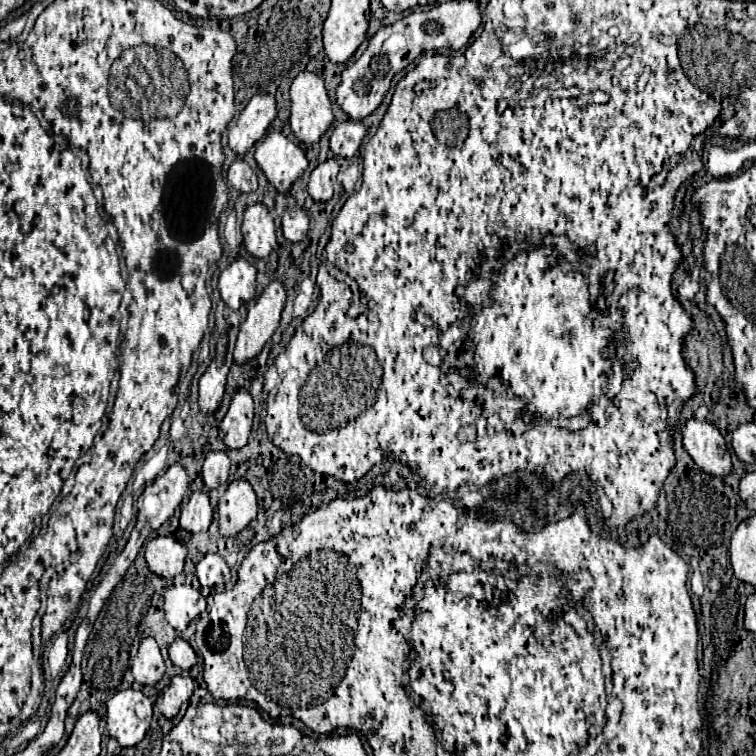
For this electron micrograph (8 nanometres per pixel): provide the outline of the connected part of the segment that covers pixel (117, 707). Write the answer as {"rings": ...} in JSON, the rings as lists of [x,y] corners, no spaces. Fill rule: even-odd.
{"rings":[[[136,689],[118,691],[106,703],[108,733],[120,747],[134,747],[140,743],[152,721],[152,701]]]}

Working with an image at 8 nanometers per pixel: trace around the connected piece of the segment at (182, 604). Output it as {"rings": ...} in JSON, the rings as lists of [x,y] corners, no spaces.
{"rings":[[[170,585],[164,593],[166,621],[176,629],[184,631],[188,623],[198,617],[200,593],[192,585]]]}

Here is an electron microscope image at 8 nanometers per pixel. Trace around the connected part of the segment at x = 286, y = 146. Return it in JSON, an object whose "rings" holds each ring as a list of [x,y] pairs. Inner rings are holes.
{"rings":[[[268,133],[256,145],[256,163],[268,177],[268,181],[276,187],[278,193],[284,193],[292,187],[296,179],[308,169],[306,153],[298,143],[288,139],[284,133]]]}

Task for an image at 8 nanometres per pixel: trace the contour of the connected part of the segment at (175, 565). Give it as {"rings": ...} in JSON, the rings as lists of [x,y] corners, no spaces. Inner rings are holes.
{"rings":[[[154,537],[146,543],[144,557],[152,573],[172,579],[184,569],[186,545],[176,537]]]}

